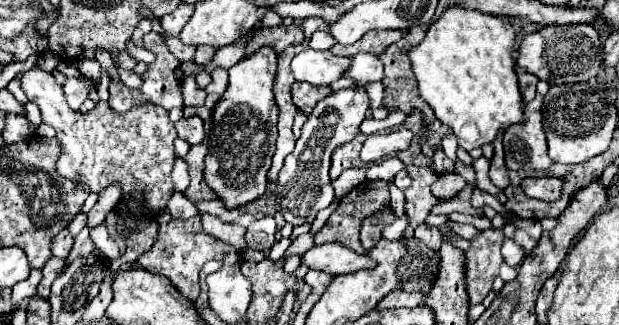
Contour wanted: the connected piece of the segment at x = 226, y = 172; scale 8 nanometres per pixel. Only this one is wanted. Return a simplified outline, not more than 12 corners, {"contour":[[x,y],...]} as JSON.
{"contour":[[270,48],[234,64],[204,180],[226,210],[264,194],[278,106]]}

